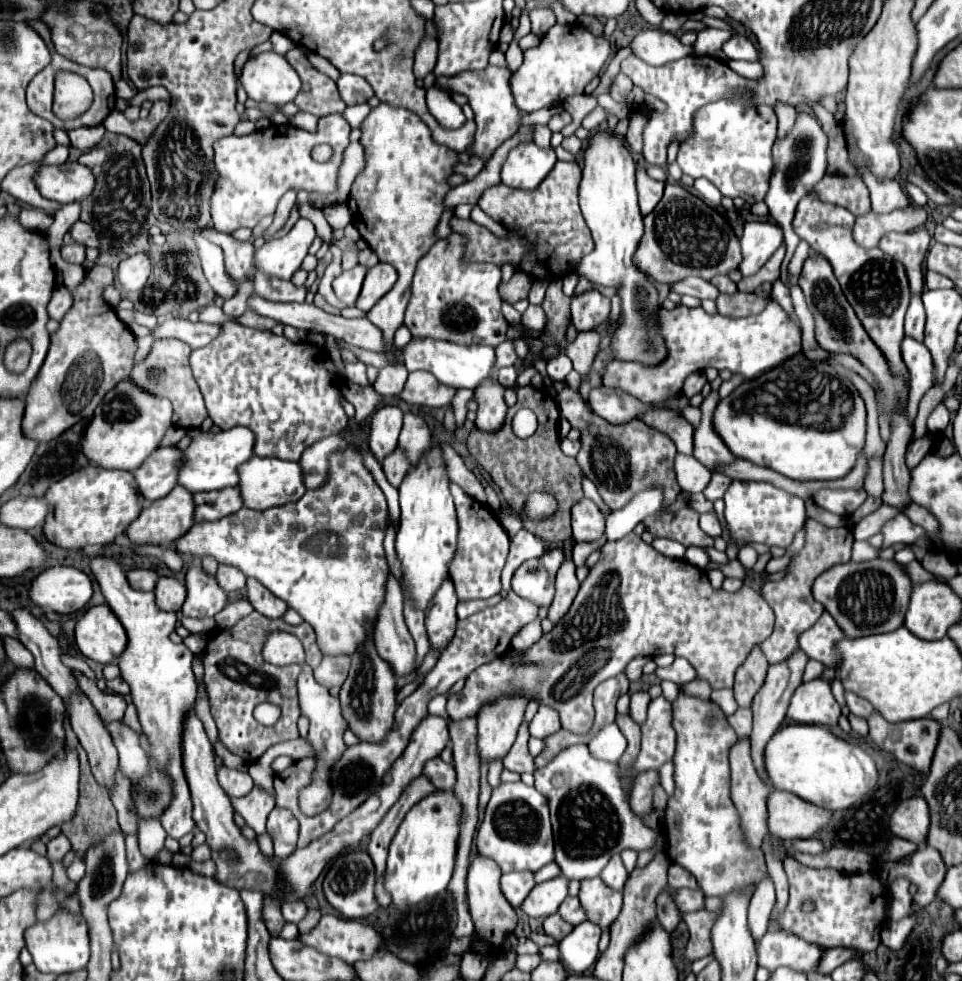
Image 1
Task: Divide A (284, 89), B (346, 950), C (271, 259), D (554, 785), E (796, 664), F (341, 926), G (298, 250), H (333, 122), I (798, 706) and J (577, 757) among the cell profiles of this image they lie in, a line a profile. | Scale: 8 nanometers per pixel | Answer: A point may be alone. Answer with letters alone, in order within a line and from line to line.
A
B F
C G
D J
E
H
I

